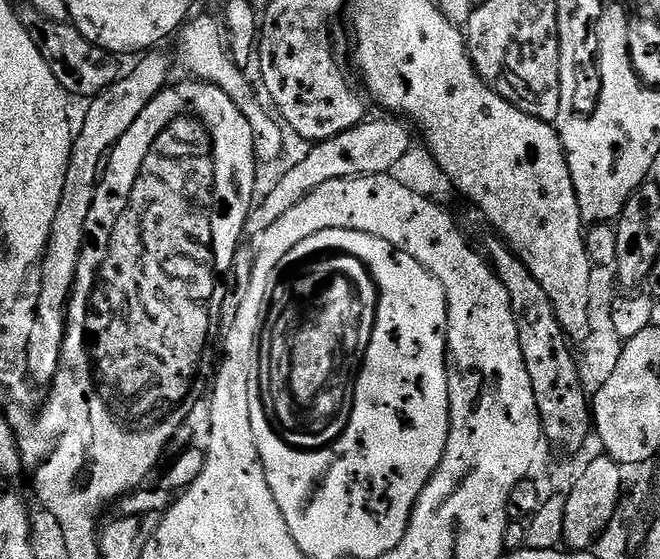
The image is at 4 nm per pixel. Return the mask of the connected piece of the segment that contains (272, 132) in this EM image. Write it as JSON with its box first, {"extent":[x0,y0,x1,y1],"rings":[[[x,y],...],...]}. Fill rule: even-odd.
{"extent":[176,16,285,158],"rings":[[[210,16],[189,19],[179,29],[176,36],[176,39],[178,38],[176,42],[178,64],[184,71],[194,75],[191,77],[194,77],[197,81],[218,86],[234,102],[234,106],[238,106],[238,110],[242,110],[242,114],[246,118],[246,122],[250,122],[250,130],[254,134],[254,150],[257,157],[264,158],[264,156],[276,155],[279,157],[283,153],[285,129],[274,119],[273,113],[266,107],[261,93],[259,91],[256,93],[252,89],[251,82],[243,73],[245,71],[232,60],[223,36],[221,23],[217,19],[215,21]],[[259,95],[262,101],[260,101]],[[263,103],[266,109],[264,109]]]}

